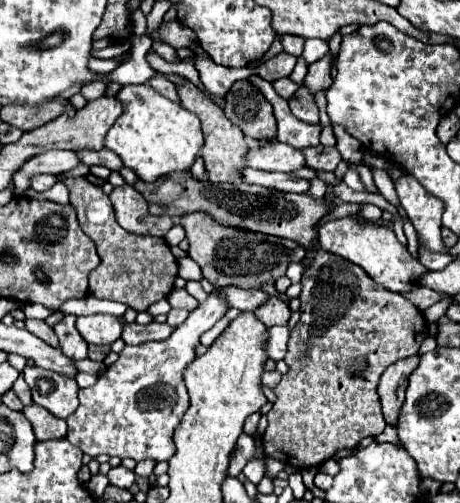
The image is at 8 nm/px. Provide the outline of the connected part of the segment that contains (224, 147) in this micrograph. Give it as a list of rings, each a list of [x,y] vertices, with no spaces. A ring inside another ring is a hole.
[[[185,81],[185,85],[179,87],[177,91],[179,91],[181,105],[187,111],[191,111],[193,115],[197,115],[201,121],[203,135],[205,135],[205,145],[201,149],[201,157],[205,161],[209,181],[211,183],[235,183],[235,181],[239,181],[241,171],[245,169],[245,155],[249,151],[249,141],[245,139],[241,129],[237,129],[237,125],[233,125],[215,103],[211,103],[207,97],[203,97],[201,91],[193,83]]]

